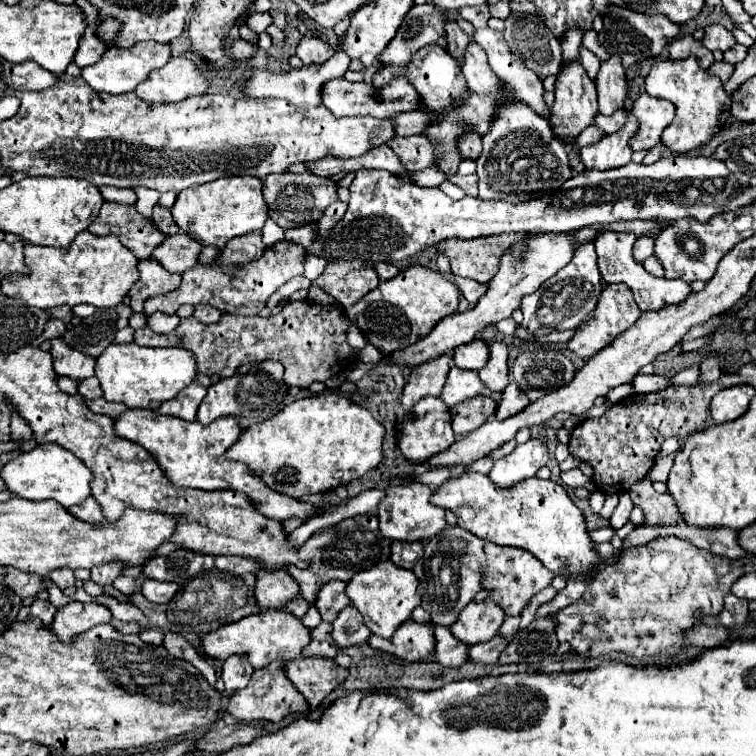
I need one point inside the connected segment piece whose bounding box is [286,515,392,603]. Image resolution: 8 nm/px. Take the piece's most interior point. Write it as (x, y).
(338, 552)

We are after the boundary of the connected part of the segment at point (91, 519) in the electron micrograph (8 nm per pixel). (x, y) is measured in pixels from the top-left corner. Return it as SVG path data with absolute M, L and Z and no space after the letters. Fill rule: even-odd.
M88 497L84 503L78 503L78 505L68 507L68 511L72 515L76 515L78 519L88 521L88 523L100 523L100 521L104 521L104 515L100 511L100 505L96 503L94 497Z

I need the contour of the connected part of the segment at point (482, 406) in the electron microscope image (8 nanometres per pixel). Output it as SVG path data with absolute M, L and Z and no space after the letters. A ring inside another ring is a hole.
M478 395L472 399L466 399L450 409L452 413L452 429L456 435L466 435L486 423L490 415L496 411L496 401L486 395Z

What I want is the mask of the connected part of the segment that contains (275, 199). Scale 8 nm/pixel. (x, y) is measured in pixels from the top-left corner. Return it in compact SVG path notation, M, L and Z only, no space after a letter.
M284 173L284 175L268 175L264 179L264 199L268 203L268 215L282 229L300 227L304 223L314 223L322 217L324 209L336 201L336 183L328 177L316 177L314 173Z

